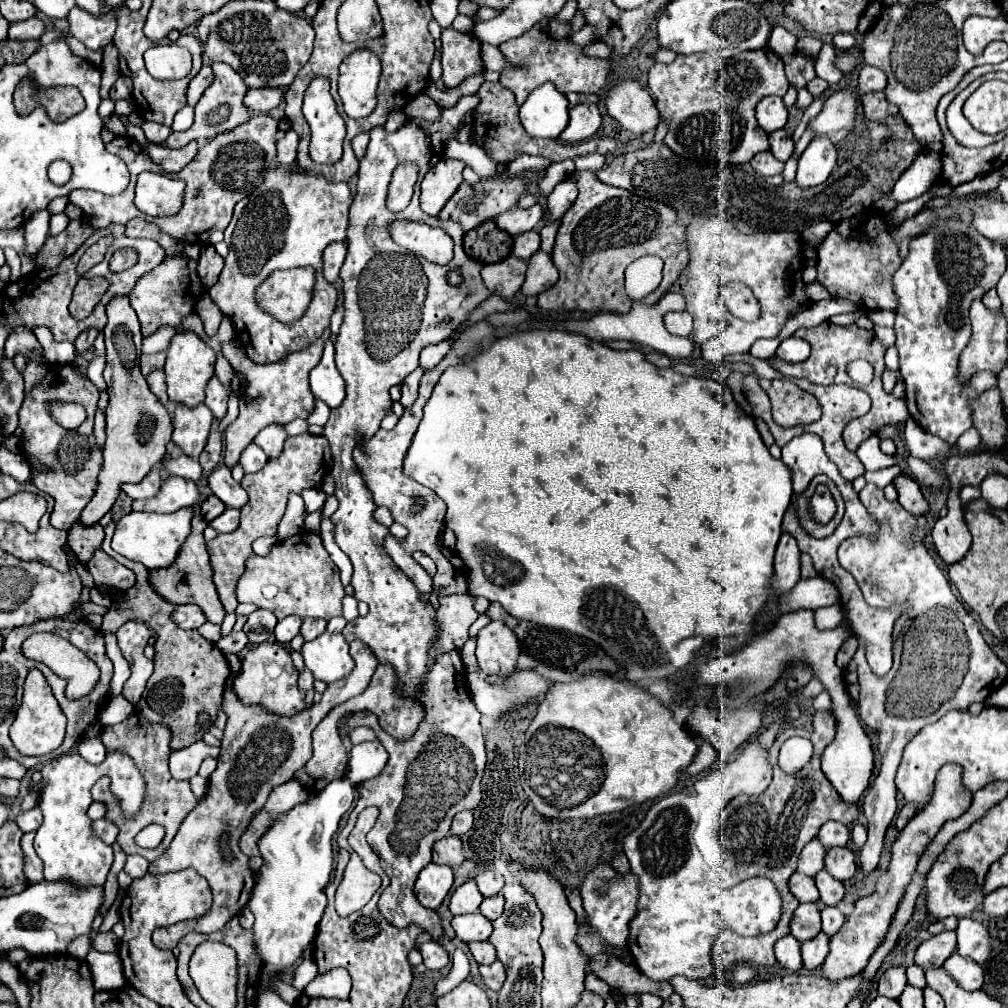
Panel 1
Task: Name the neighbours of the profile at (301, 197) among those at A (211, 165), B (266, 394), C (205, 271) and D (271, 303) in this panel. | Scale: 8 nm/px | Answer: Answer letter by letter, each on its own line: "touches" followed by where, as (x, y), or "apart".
A: touches (248, 194)
B: touches (287, 355)
C: touches (218, 275)
D: touches (286, 269)

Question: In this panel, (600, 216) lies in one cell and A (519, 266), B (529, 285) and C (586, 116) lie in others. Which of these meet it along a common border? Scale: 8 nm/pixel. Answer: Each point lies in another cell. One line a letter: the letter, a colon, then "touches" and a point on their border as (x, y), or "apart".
A: apart
B: touches (557, 272)
C: apart

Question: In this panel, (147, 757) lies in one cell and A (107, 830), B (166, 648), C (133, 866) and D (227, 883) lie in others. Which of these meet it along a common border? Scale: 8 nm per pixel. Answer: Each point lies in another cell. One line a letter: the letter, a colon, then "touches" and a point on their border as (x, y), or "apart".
A: touches (116, 825)
B: touches (158, 723)
C: touches (140, 855)
D: touches (176, 834)

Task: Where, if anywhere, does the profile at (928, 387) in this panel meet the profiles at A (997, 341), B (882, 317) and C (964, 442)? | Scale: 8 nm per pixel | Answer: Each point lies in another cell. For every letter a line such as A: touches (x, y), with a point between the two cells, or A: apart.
A: touches (966, 346)
B: touches (894, 319)
C: touches (962, 433)

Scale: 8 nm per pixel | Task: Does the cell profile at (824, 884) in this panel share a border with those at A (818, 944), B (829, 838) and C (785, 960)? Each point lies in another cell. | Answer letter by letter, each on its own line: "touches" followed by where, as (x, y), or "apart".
A: apart
B: apart
C: apart

